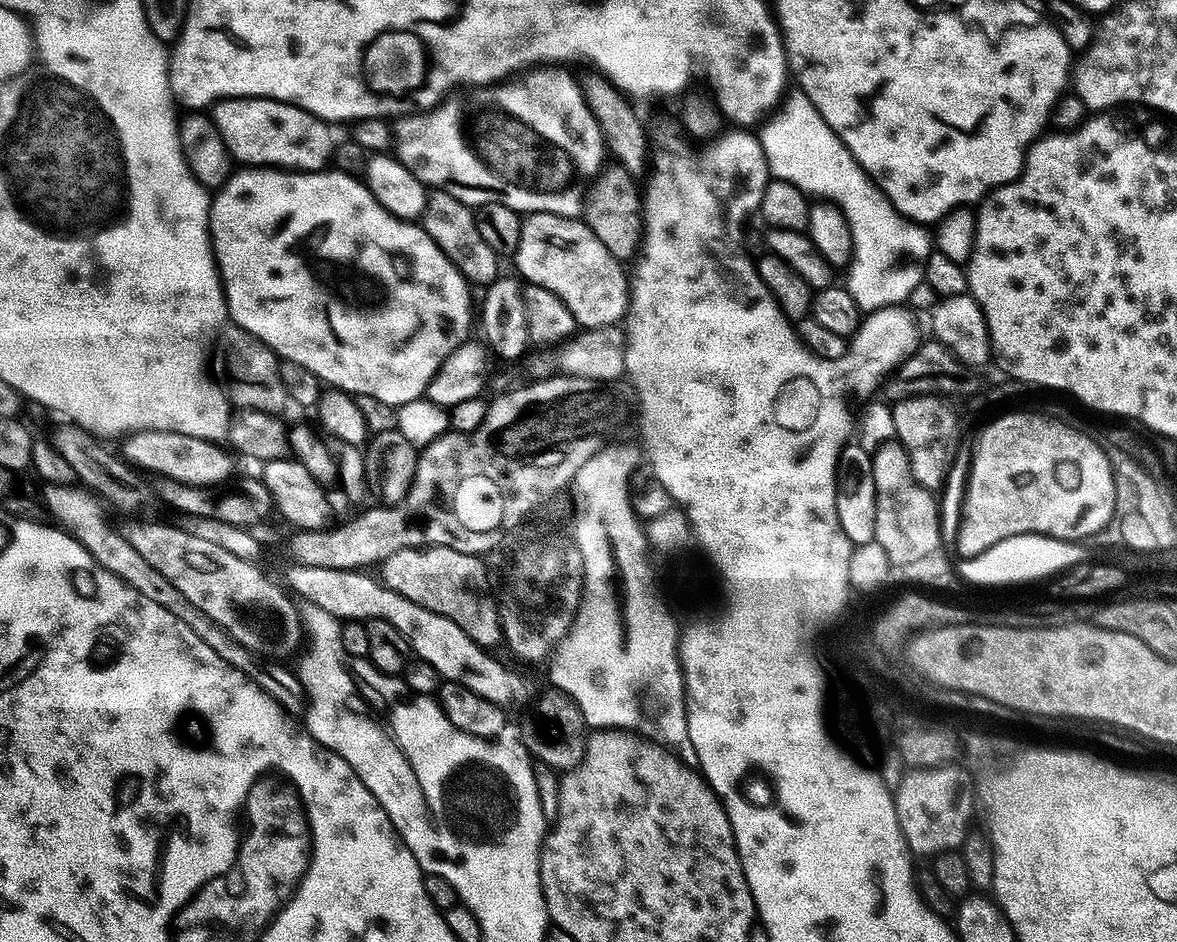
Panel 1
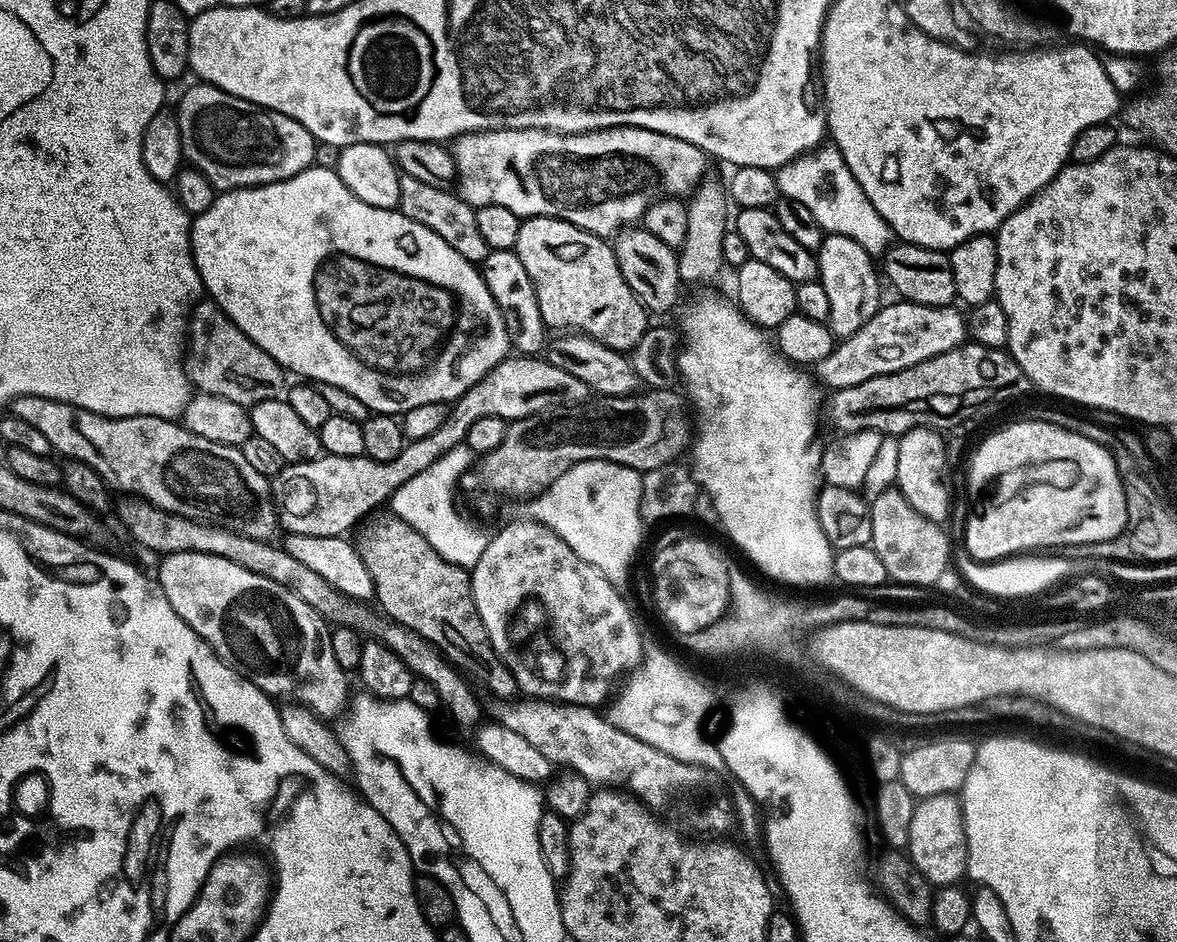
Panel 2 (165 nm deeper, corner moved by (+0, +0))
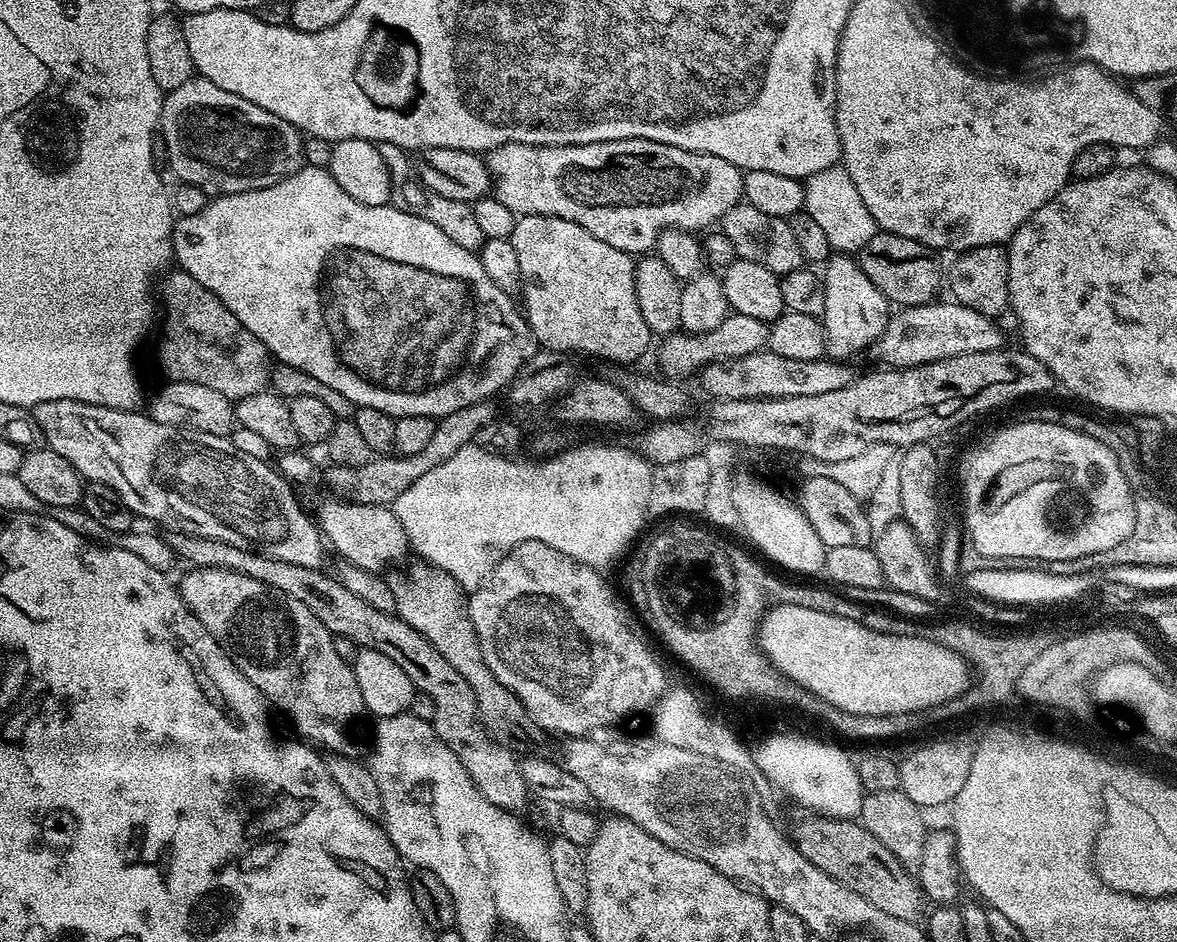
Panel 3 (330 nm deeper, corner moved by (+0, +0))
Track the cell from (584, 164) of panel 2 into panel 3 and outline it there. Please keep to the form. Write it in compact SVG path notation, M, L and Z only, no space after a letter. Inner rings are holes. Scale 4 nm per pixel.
M603 140L597 144L559 144L558 146L550 146L549 144L503 144L501 148L494 148L487 153L486 163L488 173L492 175L495 196L502 202L506 202L506 206L510 206L510 210L516 213L517 217L557 216L582 226L587 232L594 234L594 238L602 238L602 242L606 242L610 246L629 254L637 254L636 252L640 252L639 254L651 253L656 247L656 239L668 228L681 228L687 232L695 233L711 229L735 204L741 203L744 194L744 177L741 169L735 168L730 162L705 152L682 150L678 146L670 146L653 140Z

